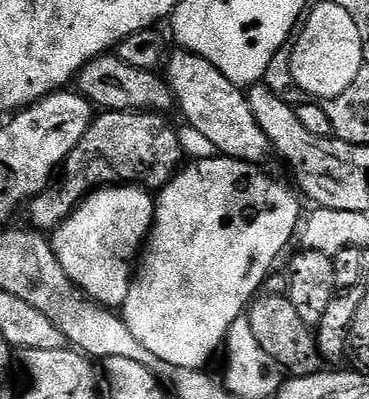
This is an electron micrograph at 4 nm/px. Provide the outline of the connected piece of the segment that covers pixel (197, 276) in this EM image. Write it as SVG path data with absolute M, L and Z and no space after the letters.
M217 157L189 162L183 169L177 171L172 180L162 188L156 199L156 217L150 238L143 248L142 258L139 260L138 270L132 281L132 288L122 308L122 317L126 321L126 325L130 325L130 333L134 333L134 337L138 337L138 341L142 341L142 345L146 345L146 349L150 349L150 353L154 353L154 357L162 357L162 361L186 369L204 369L209 366L207 363L211 361L212 354L219 347L221 350L222 344L227 340L230 325L235 319L241 318L249 304L257 298L258 292L265 286L266 280L269 278L268 270L275 265L276 258L287 249L292 234L295 231L297 234L298 228L301 226L300 203L302 204L302 199L291 186L289 187L284 183L279 183L276 179L271 179L257 164L243 163L240 159Z

